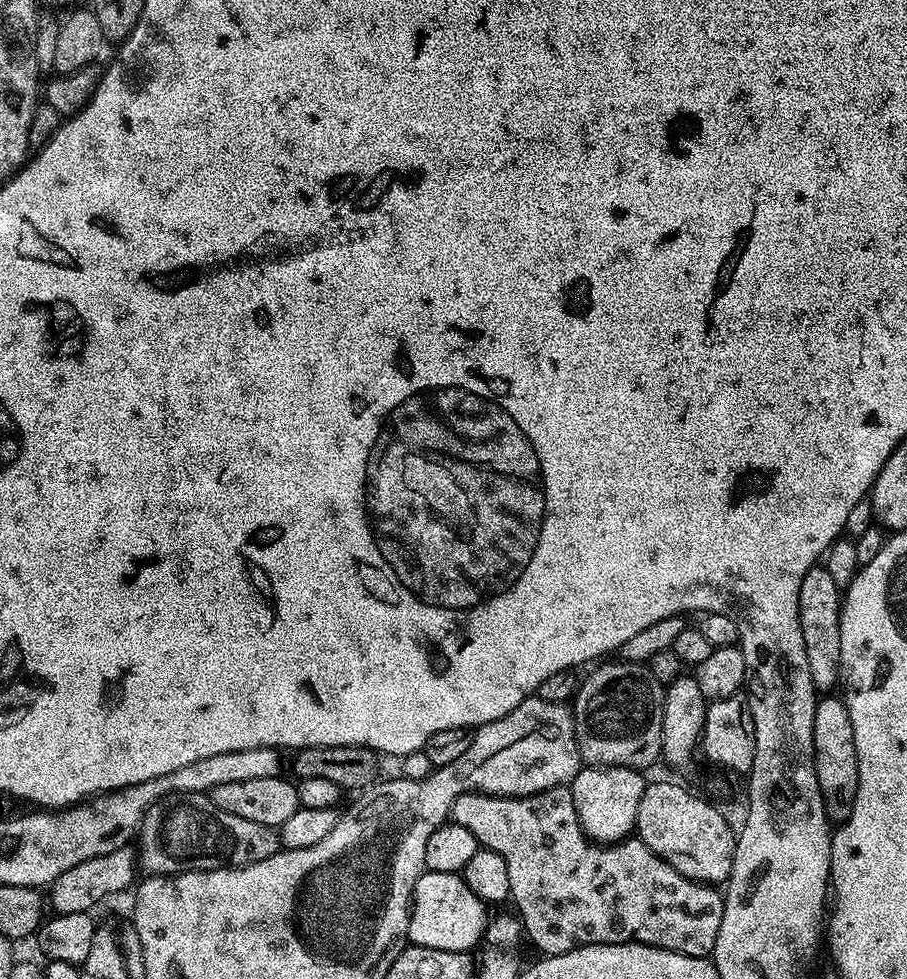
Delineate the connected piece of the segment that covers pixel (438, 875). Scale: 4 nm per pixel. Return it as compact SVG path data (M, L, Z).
M424 871L412 891L412 906L408 913L408 939L412 944L434 950L472 952L484 935L490 919L489 909L455 872Z

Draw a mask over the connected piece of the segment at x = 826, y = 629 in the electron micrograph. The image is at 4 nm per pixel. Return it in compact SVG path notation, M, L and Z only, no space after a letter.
M823 566L808 569L798 594L798 614L802 642L806 642L806 662L810 662L810 678L817 689L832 690L840 672L840 606L842 590Z

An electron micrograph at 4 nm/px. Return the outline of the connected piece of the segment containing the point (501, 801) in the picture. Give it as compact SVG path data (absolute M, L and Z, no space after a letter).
M571 787L551 788L533 796L486 796L483 792L467 792L456 799L450 816L474 834L479 847L494 850L504 859L510 874L508 895L511 903L516 903L523 935L527 939L529 936L544 956L566 954L587 944L630 944L638 938L650 938L660 914L666 916L666 912L674 912L670 906L676 906L676 902L688 904L688 896L704 896L716 918L724 913L723 895L715 887L687 880L674 866L655 856L640 839L625 838L615 844L588 839L576 818Z

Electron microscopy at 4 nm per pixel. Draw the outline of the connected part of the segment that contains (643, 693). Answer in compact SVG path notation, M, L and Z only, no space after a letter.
M615 663L593 667L593 672L579 681L574 697L574 723L576 732L588 734L588 740L626 738L628 724L648 722L650 718L642 712L650 712L652 704L664 704L664 688L644 664Z

